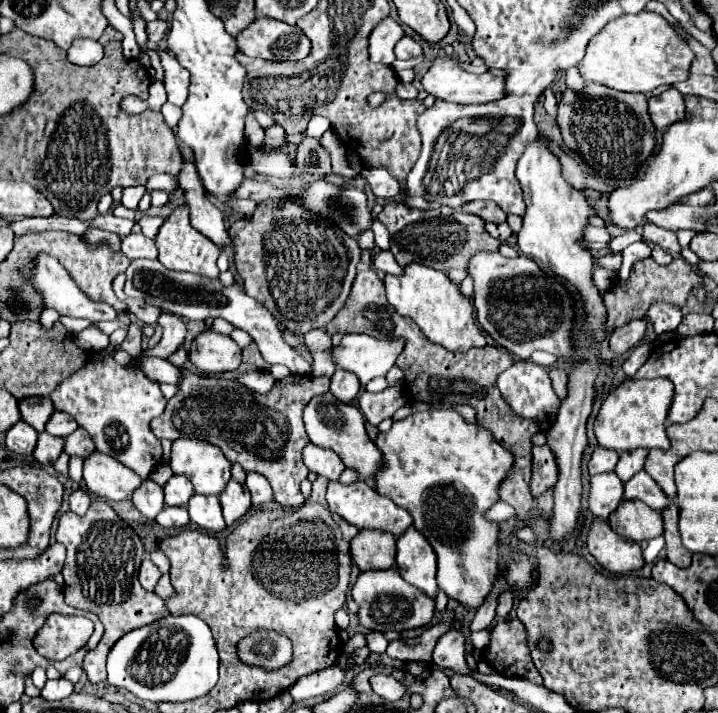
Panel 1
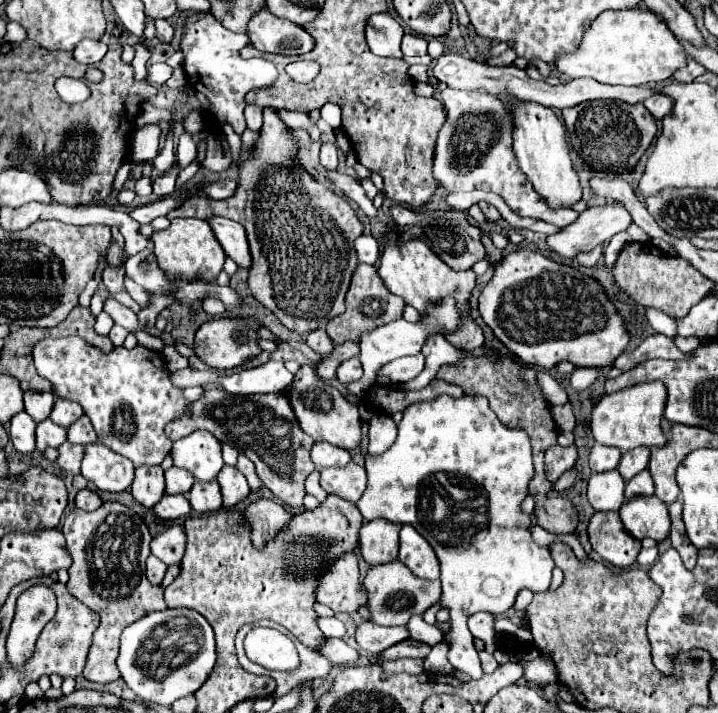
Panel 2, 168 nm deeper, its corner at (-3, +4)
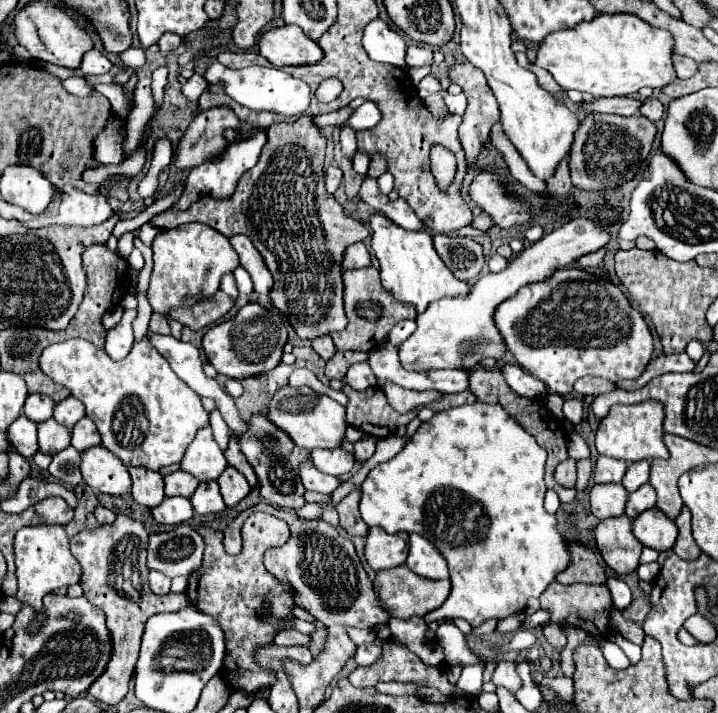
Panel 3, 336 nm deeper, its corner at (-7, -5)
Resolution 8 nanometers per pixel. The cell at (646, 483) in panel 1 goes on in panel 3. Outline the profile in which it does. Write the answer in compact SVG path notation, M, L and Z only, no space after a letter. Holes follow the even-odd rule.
M643 484L639 490L629 494L625 514L633 520L637 514L641 514L643 510L649 510L651 506L655 506L655 490L651 484Z

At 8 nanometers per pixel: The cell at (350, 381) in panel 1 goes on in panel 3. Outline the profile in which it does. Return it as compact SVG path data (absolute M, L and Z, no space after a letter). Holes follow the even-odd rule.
M363 362L363 364L353 364L353 366L347 370L347 374L345 374L345 382L347 382L351 388L355 388L355 390L367 390L367 388L371 388L371 386L377 384L375 374L373 374L373 370L369 368L367 362Z

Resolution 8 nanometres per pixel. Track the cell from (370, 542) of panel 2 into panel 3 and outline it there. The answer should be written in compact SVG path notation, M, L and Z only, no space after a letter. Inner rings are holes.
M373 526L365 544L365 558L369 566L379 572L405 564L407 560L407 532L387 534L383 528Z

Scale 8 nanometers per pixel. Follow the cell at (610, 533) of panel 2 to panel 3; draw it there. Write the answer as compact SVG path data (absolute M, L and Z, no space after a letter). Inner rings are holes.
M623 514L619 518L607 518L595 528L597 548L607 566L617 574L631 574L639 566L641 542L631 532L631 520Z

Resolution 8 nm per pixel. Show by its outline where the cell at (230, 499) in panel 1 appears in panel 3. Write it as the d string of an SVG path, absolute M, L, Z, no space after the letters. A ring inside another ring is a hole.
M227 466L227 470L219 476L219 486L221 486L221 494L223 494L223 500L229 508L233 508L237 502L241 502L249 492L249 484L245 480L243 474L239 474L235 468Z

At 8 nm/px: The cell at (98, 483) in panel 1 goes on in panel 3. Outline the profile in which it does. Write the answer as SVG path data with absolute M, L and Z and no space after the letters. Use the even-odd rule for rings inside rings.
M95 446L83 452L79 468L81 468L83 480L95 492L121 496L131 490L131 476L127 472L127 466L119 462L119 458L115 458L103 446Z

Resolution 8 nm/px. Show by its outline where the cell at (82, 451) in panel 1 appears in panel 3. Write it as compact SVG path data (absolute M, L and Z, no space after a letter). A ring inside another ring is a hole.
M87 416L77 422L77 426L71 430L71 434L73 434L71 446L77 448L79 452L85 452L85 450L89 450L93 446L101 446L101 436L97 432L97 426Z

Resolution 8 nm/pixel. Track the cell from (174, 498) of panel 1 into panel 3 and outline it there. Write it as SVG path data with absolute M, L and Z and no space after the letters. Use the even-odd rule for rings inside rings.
M173 472L169 476L165 476L165 496L183 496L183 498L191 498L193 492L197 490L199 482L197 478L193 478L187 472Z

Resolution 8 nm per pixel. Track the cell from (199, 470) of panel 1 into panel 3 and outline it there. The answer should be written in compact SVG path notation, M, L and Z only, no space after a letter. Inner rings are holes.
M209 424L199 430L195 440L187 446L187 452L179 466L183 472L191 472L199 482L217 480L219 474L227 468L227 460L213 438Z

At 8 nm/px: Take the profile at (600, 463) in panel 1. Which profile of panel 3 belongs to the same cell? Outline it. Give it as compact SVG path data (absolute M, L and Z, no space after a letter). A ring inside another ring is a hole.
M599 456L593 472L593 480L597 484L607 484L607 482L621 482L623 474L627 470L627 462L617 460L617 458L607 458Z

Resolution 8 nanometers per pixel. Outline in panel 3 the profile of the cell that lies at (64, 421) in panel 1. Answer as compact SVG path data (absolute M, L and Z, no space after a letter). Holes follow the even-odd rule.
M69 396L69 398L61 400L61 402L55 406L55 416L53 416L53 418L55 418L59 424L63 424L65 428L71 430L83 416L85 416L85 406L83 406L77 398Z

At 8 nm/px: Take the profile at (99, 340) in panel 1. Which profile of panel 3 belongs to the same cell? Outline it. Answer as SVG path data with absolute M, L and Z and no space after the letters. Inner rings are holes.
M115 306L113 310L109 310L105 316L103 316L103 328L105 330L111 330L123 316L123 308L121 306Z

